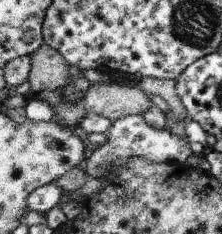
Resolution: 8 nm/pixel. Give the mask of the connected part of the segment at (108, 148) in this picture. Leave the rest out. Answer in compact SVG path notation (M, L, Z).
M130 115L113 121L106 134L108 141L93 150L87 163L86 176L89 179L105 175L109 169L123 165L130 157L142 157L150 162L175 162L183 164L192 154L187 138L179 138L171 134L169 129L152 128L145 122L141 115Z

